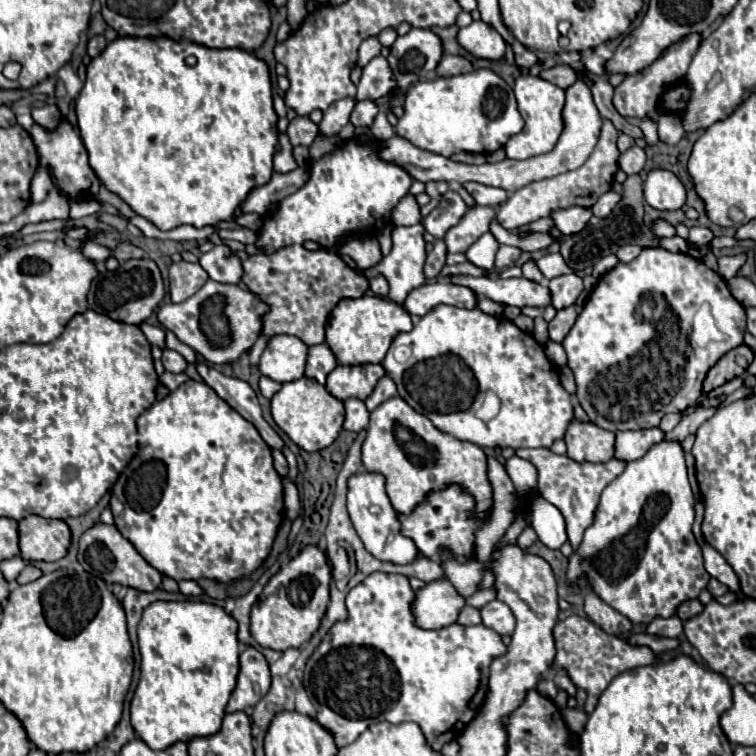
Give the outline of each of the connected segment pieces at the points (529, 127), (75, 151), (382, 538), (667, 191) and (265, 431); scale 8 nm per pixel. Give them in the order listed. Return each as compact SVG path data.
M520 75L514 83L514 93L518 99L518 111L522 113L526 125L520 131L520 135L514 135L504 145L508 159L528 159L528 157L552 151L552 147L560 139L560 133L564 131L564 119L562 119L562 109L566 103L564 91L560 87L556 87L554 83L542 79L542 77Z
M62 119L58 123L58 127L52 129L52 131L48 131L46 127L40 127L38 123L34 123L28 133L30 133L30 137L32 137L32 141L34 141L36 149L38 149L40 165L48 167L52 171L52 175L58 181L58 187L70 199L88 199L96 175L88 165L88 153L86 153L86 147L82 145L82 139L80 139L78 131L74 131L74 127L66 119Z
M358 471L348 479L348 513L354 529L358 531L364 547L380 561L390 563L412 563L416 559L416 545L412 539L400 535L400 523L396 519L396 511L386 493L386 479L376 471Z
M652 169L644 181L644 197L658 211L674 211L684 205L686 189L672 171Z
M198 365L196 367L200 377L204 379L204 383L208 387L212 387L218 397L222 397L232 409L236 409L244 419L248 419L258 433L262 435L262 439L272 447L272 449L282 449L282 439L276 435L276 431L264 421L262 411L260 411L260 403L256 399L256 393L252 391L252 387L246 381L240 379L232 379L232 377L224 377L222 373L218 373L216 369L208 367L208 365Z

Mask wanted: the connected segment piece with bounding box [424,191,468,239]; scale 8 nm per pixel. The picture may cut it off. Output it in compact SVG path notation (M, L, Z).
M446 191L438 207L424 219L424 227L436 239L442 239L450 227L454 227L466 213L466 203L456 191Z

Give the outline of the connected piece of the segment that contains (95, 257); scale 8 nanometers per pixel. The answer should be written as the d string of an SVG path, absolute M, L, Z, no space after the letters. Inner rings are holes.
M94 241L84 243L82 253L84 253L88 259L92 259L92 261L108 261L108 259L114 255L108 247L104 247L104 245L100 245L100 243L94 243Z

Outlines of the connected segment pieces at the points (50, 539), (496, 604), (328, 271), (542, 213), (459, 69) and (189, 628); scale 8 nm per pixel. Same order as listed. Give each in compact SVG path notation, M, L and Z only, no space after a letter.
M28 515L20 521L18 531L24 561L58 561L70 547L70 529L60 519Z
M494 599L494 601L486 603L480 609L480 613L482 613L482 623L486 627L494 629L498 635L512 635L512 631L516 627L516 617L504 601Z
M290 245L272 255L250 255L242 261L242 267L242 283L270 305L270 313L264 315L262 333L270 337L280 333L296 335L306 345L324 343L328 315L340 299L358 299L368 289L368 279L346 267L346 263L328 249L308 251L302 245Z
M602 121L602 133L598 137L598 143L582 167L556 175L556 177L528 183L526 187L518 189L504 205L500 205L500 211L496 213L498 223L504 229L512 231L512 229L526 225L530 221L536 221L540 217L548 217L550 211L560 209L560 207L574 207L574 205L592 207L592 203L596 203L596 199L612 187L612 177L618 169L618 155L620 155L618 147L616 147L616 139L618 139L618 131L614 129L614 125L610 121Z
M444 55L442 61L436 67L438 75L460 75L460 73L470 73L474 67L466 57L460 55Z
M156 601L144 609L138 627L140 645L140 683L130 703L132 727L136 735L154 751L166 749L176 741L190 741L192 737L214 735L220 729L224 707L236 677L240 673L240 651L238 651L238 623L220 605L204 601Z

